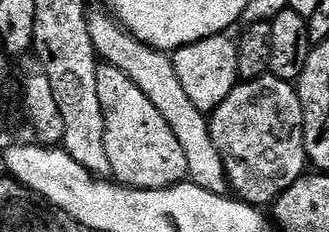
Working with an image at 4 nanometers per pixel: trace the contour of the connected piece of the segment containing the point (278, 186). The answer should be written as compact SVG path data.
M269 72L248 82L240 81L233 92L221 100L219 107L210 111L209 121L213 144L223 151L223 163L230 185L235 185L234 193L242 201L256 208L270 207L296 180L304 177L309 163L305 152L303 109L298 89L292 83L275 78Z

